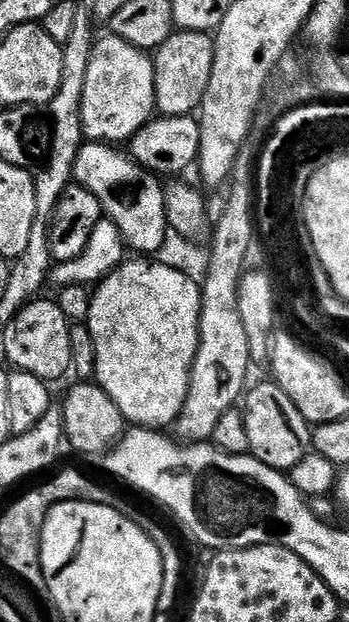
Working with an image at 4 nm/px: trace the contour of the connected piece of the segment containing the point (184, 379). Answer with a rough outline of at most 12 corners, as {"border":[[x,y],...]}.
{"border":[[130,258],[84,317],[127,421],[178,420],[202,293]]}

